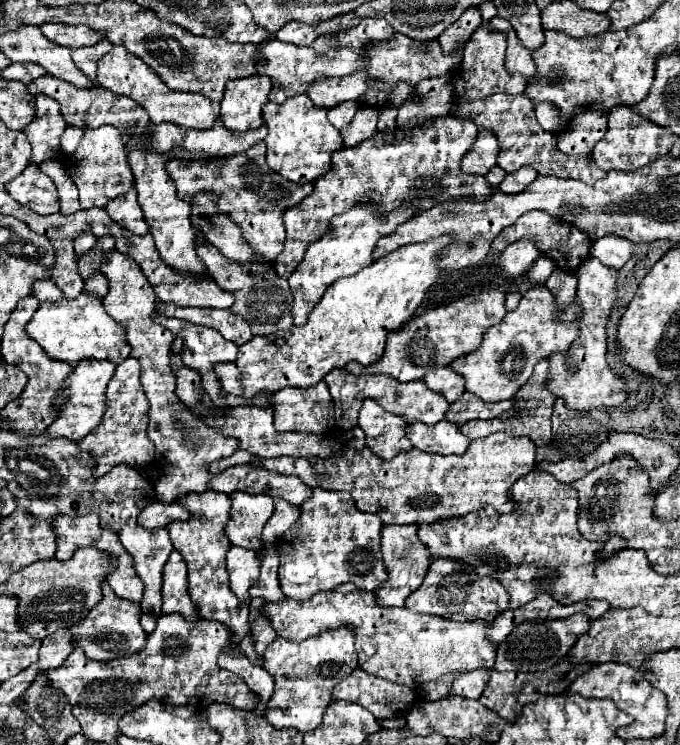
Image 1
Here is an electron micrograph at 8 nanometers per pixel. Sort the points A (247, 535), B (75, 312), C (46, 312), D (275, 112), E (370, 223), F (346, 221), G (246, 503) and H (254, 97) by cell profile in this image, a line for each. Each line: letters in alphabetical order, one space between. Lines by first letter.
A G
B C
D
E F
H

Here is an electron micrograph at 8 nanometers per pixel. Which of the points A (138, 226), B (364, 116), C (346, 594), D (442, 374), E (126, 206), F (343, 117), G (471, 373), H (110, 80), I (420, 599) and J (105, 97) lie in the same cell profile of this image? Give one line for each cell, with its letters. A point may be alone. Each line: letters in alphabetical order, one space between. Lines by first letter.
A E
B
C
D
F
G
H
I
J

